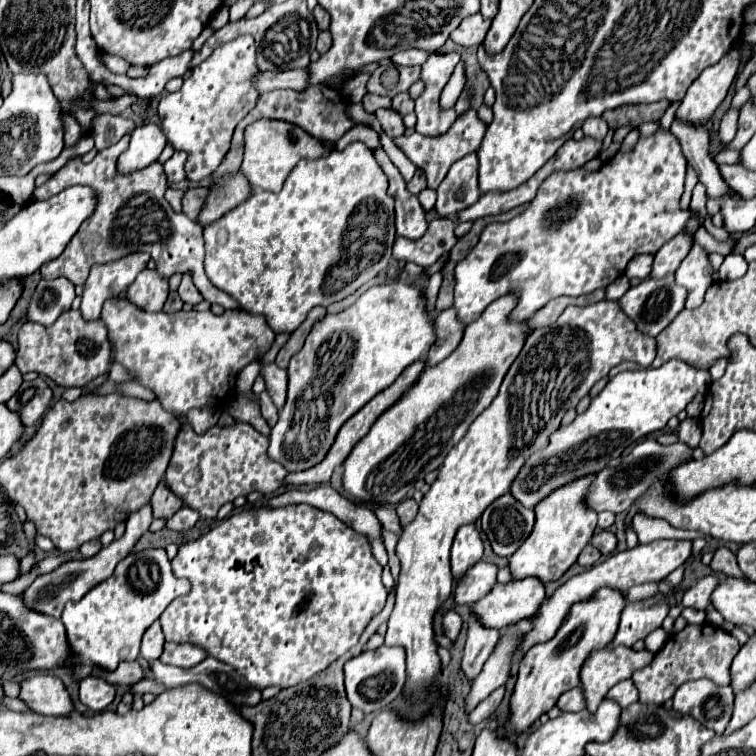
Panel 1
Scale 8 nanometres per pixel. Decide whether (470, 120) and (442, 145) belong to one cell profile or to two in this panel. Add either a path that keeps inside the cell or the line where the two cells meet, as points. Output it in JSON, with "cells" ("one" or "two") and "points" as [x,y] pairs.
{"cells":"one","points":[[469,120]]}

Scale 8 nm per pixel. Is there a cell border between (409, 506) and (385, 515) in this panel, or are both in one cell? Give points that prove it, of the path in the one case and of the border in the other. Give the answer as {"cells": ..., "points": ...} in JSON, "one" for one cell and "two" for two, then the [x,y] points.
{"cells":"two","points":[[395,506],[396,513],[399,517],[399,522],[402,529]]}

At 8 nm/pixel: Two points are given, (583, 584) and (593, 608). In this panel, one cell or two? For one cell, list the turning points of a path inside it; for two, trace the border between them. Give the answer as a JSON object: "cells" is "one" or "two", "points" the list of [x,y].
{"cells":"two","points":[[559,628],[567,617],[567,612],[569,612],[571,606],[592,598],[594,593],[599,591],[599,588],[609,587],[626,593]]}

